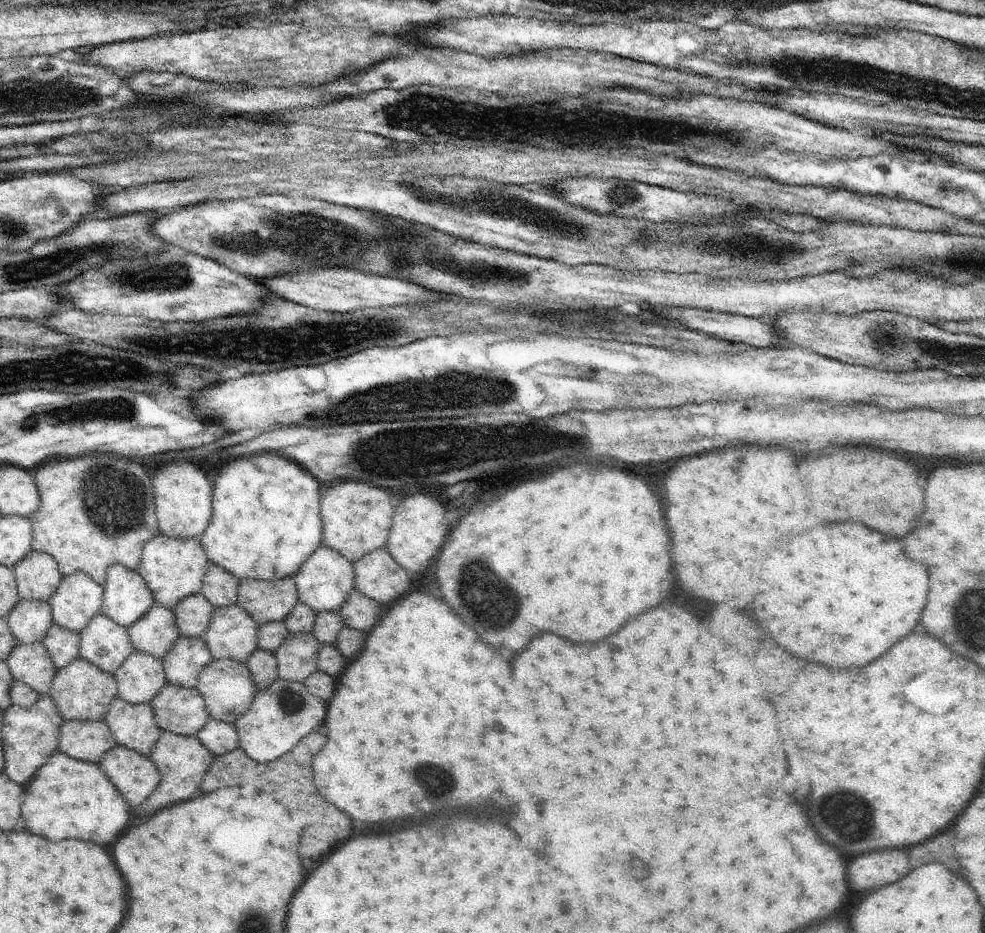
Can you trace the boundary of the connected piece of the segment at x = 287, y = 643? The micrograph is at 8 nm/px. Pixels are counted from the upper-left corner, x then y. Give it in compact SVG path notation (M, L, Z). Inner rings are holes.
M313 632L288 634L275 653L279 678L292 682L305 681L317 671L322 647Z

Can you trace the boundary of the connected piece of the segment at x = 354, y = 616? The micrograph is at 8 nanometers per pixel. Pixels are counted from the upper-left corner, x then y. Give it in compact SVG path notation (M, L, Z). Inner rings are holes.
M353 588L340 610L345 626L369 632L384 614L385 608Z

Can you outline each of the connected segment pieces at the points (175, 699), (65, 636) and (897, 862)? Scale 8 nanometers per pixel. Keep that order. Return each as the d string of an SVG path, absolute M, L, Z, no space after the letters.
M166 682L151 704L159 728L180 736L197 736L211 718L196 688Z
M52 624L42 642L48 650L56 671L68 666L80 654L80 633L64 630L57 624Z
M880 850L854 858L848 866L848 884L864 895L888 886L910 874L910 854L906 850Z

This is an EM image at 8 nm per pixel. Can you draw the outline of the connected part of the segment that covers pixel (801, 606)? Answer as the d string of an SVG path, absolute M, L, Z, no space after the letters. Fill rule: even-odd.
M848 522L848 524L822 524L822 526L816 526L812 530L808 530L806 534L800 534L798 538L794 538L788 546L780 548L778 552L772 554L772 558L766 560L768 564L768 578L764 580L764 592L758 594L760 598L764 598L764 606L776 606L776 620L772 622L772 618L768 618L770 622L766 624L768 632L772 634L774 642L778 646L784 646L786 650L790 650L794 656L798 658L806 658L808 662L814 662L814 664L820 664L820 666L828 666L828 668L838 668L838 670L846 670L846 668L858 668L858 666L866 666L868 662L874 662L880 654L884 654L890 646L894 646L902 636L906 636L908 632L914 630L914 626L918 624L918 618L920 618L920 612L922 608L926 606L926 596L928 596L928 568L922 566L922 564L914 564L910 562L906 556L904 556L904 548L902 548L902 542L894 542L894 540L888 540L884 538L882 534L878 532L872 532L860 524L854 524L854 522Z

